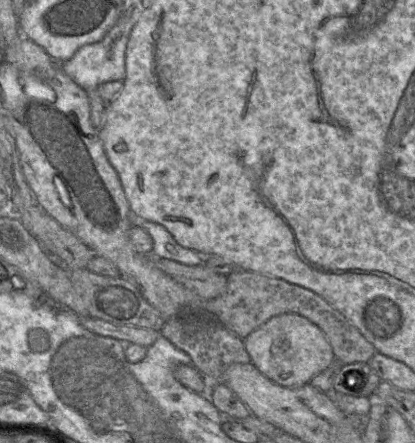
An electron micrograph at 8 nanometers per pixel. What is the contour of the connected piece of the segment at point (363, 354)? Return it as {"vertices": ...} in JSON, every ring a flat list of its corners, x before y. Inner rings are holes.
{"vertices":[[242,269,232,271,227,275,227,285,224,291,220,295,205,301,202,309,213,315,240,338,247,337,273,316,283,313,300,314,322,330,331,344,335,360,344,364,368,362,377,352,361,332,323,297,310,289,284,279,257,272]]}

